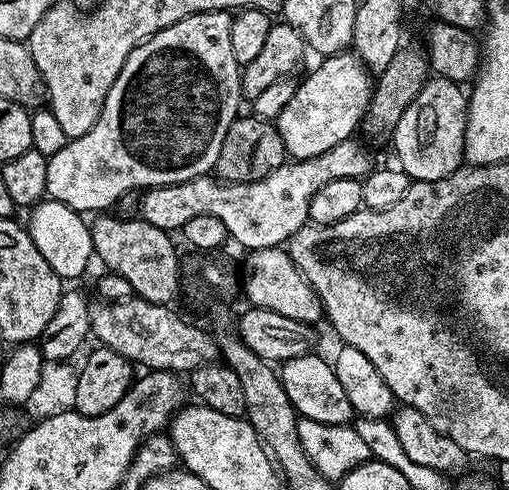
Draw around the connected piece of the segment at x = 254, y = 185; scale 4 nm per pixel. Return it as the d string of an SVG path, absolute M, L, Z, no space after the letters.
M349 137L321 156L288 160L261 180L221 182L214 176L204 176L181 184L152 187L144 193L145 198L140 199L140 217L154 227L179 232L193 216L217 216L217 220L225 224L230 241L240 242L244 251L282 247L290 243L301 227L308 225L309 204L325 184L346 178L362 180L371 173L371 154L355 141L354 137Z

